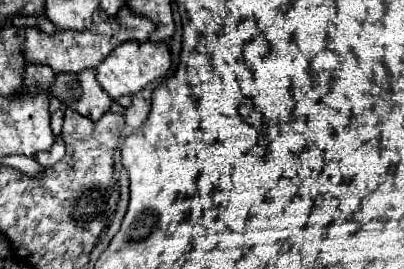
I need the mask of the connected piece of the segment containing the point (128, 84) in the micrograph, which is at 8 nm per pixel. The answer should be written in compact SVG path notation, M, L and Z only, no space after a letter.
M125 42L121 46L117 46L99 66L97 66L97 80L101 84L101 88L113 98L121 98L125 94L137 94L139 90L143 90L149 82L165 76L171 68L171 52L165 44L153 44L153 42L145 42L145 44L137 44L137 42Z

